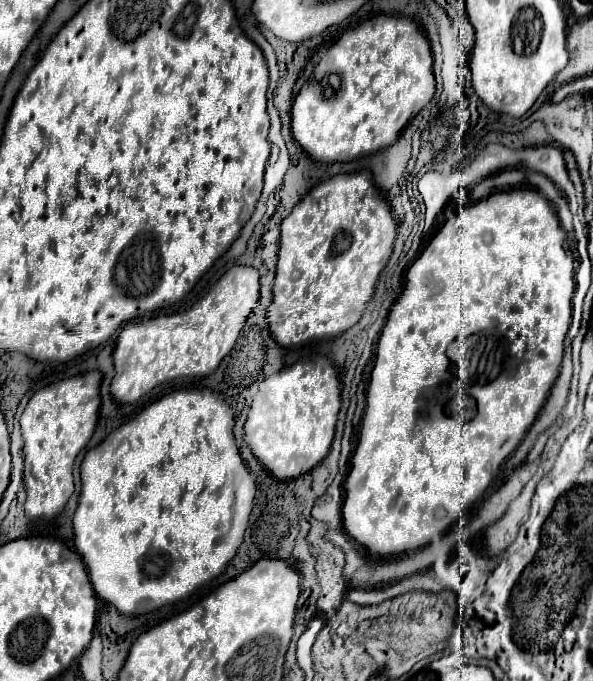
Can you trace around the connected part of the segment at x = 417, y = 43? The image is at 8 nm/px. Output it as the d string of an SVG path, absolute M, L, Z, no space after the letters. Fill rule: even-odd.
M377 15L347 29L327 55L315 65L313 75L301 87L291 107L291 131L295 141L317 161L351 161L365 153L375 153L393 145L401 129L435 95L433 53L423 29L409 17Z

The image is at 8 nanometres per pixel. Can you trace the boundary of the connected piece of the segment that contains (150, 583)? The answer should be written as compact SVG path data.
M199 389L199 391L173 391L159 401L151 403L145 407L135 419L127 421L119 429L115 429L101 445L93 447L87 451L83 463L81 463L81 495L79 495L79 505L73 515L73 529L75 529L75 549L79 551L83 563L87 565L93 589L97 591L99 597L105 601L113 603L119 613L123 615L141 615L149 613L153 609L163 607L165 603L177 601L185 597L189 591L195 587L203 585L211 577L217 577L219 573L225 571L227 563L235 557L239 545L243 543L243 533L247 529L249 513L253 509L253 499L255 499L255 479L251 477L249 469L243 465L243 459L239 455L239 449L233 439L233 425L235 425L235 413L233 409L225 403L225 397L217 391L211 389Z

